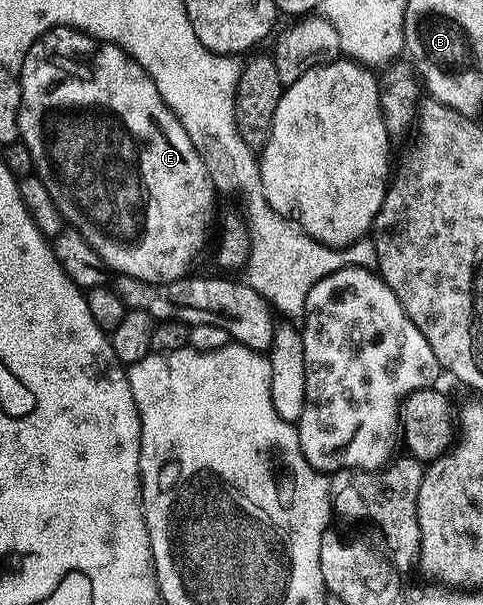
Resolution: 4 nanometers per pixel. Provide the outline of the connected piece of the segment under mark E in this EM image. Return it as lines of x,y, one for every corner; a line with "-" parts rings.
53,28
48,30
28,50
24,58
24,66
20,73
22,82
22,97
20,98
20,118
18,119
18,135
21,143
28,146
32,153
34,170
38,177
48,186
48,194
52,194
52,202
60,206
63,221
69,227
75,228
104,258
104,262
115,273
132,278
140,278
144,282
153,284
167,284
173,280
180,280
191,271
190,262
194,252
198,251
206,242
206,231
214,220
214,196
216,189
196,146
192,146
192,138
180,126
176,114
160,98
160,90
156,90
156,82
117,44
110,44
107,40
96,40
86,32
76,28

